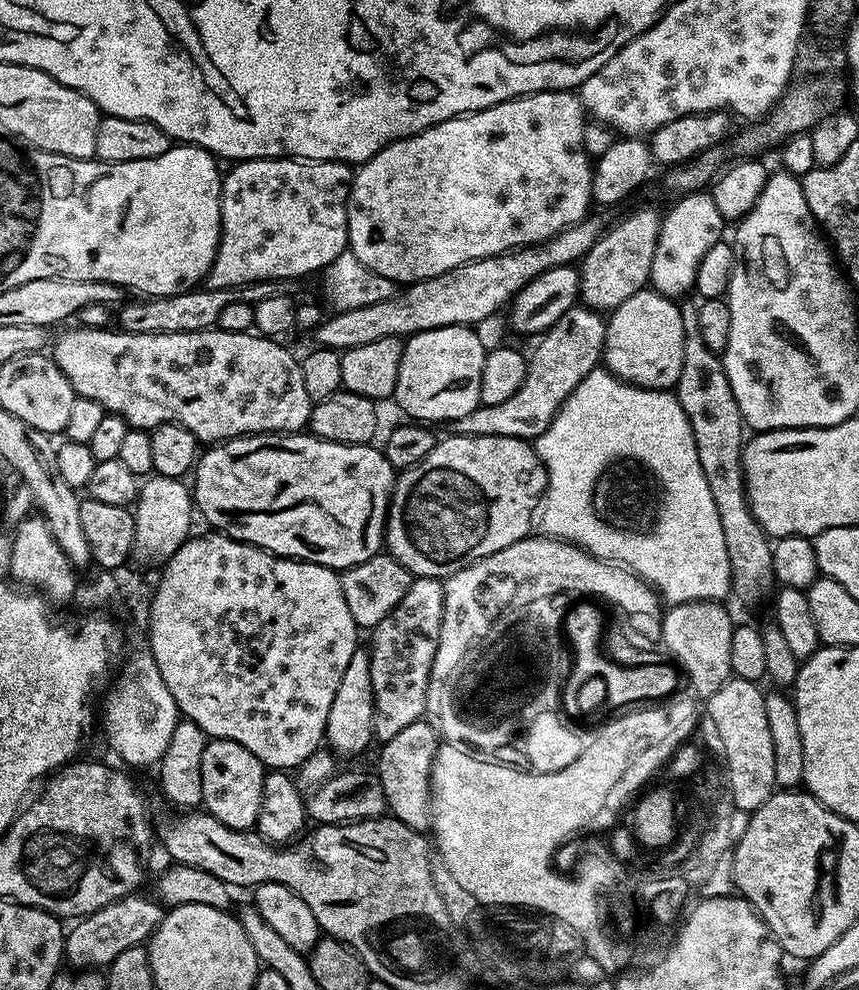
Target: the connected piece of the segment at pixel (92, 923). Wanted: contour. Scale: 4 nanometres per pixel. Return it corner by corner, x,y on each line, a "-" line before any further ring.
140,895
124,896
102,906
97,912
79,917
73,923
76,925
69,927
64,937
65,957
76,964
107,966
114,958
118,958
118,954
122,954
122,950
130,950
130,946
135,944
144,944
164,921
165,909
155,899
147,900

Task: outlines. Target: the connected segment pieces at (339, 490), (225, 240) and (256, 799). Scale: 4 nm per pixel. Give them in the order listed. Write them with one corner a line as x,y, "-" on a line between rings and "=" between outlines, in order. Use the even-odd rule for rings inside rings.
253,434
251,436
235,436
233,440
226,440
218,444
211,445
207,450
199,453
198,459
194,465
194,477
196,476
196,485
191,485
191,495
194,497
194,508
197,513
204,515
204,520
215,531
224,533
225,536
234,538
235,540
244,540
248,544
257,544
259,548
264,548
267,552
272,552
276,556
289,556
291,560
305,560
311,564
321,564
333,570
343,570
353,568
355,564
366,562
370,558
374,558
384,544
384,529
388,519
388,501
392,499
392,489
394,487
394,469
389,460
384,457
383,451
379,447
372,444
339,444
338,442
330,442
329,440
319,440
311,434
=
269,158
267,160
242,160
231,165
229,172
225,171
222,176
220,185
220,245
216,251
216,257
212,263
212,268
206,277
206,284
211,288
236,288
242,287
243,284
253,284
259,280
291,280
295,281
296,276
308,276
311,272
327,269
329,264
334,262
334,258
338,258
348,248
348,195
352,189
353,169
347,164
339,164
336,160
297,160
295,158
=
209,739
206,750
202,750
203,811
239,832
255,829
265,771
266,765
246,746
233,740

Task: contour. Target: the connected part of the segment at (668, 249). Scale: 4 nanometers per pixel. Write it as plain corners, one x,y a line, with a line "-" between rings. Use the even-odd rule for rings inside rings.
707,191
689,192
667,213
663,213
660,233
656,242
656,253
652,262
651,287
669,298
684,298
696,286
698,262
706,255
706,250
714,246
725,235
726,222
714,206
714,198

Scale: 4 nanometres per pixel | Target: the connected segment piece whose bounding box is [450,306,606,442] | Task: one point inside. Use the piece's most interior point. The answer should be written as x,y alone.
573,347

